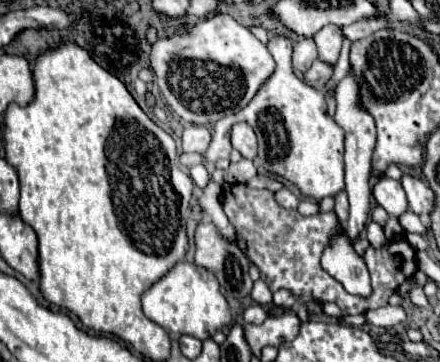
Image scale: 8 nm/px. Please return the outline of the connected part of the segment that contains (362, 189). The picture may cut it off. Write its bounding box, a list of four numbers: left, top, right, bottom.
[335,72,375,242]

